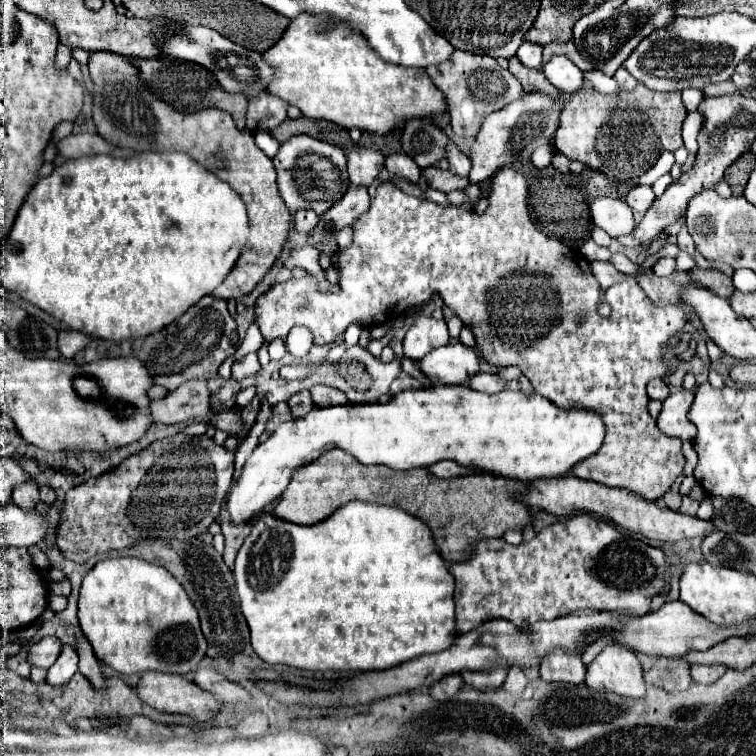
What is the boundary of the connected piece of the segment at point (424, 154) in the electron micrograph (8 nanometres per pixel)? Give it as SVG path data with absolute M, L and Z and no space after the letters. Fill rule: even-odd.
M427 119L407 121L401 135L403 151L421 169L437 165L441 159L447 157L447 149L445 149L447 141L449 141L447 133ZM437 147L439 147L439 159L437 159Z

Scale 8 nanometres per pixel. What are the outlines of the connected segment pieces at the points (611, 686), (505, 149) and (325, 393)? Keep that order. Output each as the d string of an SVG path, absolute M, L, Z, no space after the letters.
M607 645L587 667L585 685L623 697L643 697L645 681L635 653L621 645Z
M523 93L517 101L503 107L501 111L493 111L485 117L485 123L481 125L475 143L471 145L471 175L469 183L481 183L495 175L499 169L515 163L515 161L527 161L531 153L545 143L551 143L559 125L559 115L563 109L563 101L567 99L567 93L559 93L559 97L551 97L545 93Z
M327 385L311 387L311 397L315 407L331 407L331 405L347 405L347 397L343 391Z

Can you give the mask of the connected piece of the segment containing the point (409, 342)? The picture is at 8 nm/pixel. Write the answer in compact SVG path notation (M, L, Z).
M417 317L403 339L403 353L413 361L421 361L431 349L449 343L449 331L445 321L433 317Z

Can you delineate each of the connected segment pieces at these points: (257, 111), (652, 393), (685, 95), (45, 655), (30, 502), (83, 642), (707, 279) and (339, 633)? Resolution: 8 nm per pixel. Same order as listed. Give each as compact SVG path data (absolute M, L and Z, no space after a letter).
M261 93L259 97L249 99L247 129L251 133L275 129L281 121L287 119L287 107L289 107L287 101L271 95L271 93Z
M653 379L653 381L647 385L647 395L649 395L649 399L659 399L659 401L663 401L663 399L669 397L669 387L667 387L667 383L665 383L663 379Z
M687 88L681 92L682 101L688 112L697 111L704 95L694 88Z
M43 637L39 643L29 645L29 653L27 653L27 661L33 667L43 667L49 669L55 659L61 653L61 641L57 637Z
M27 481L27 483L17 485L13 491L13 501L21 509L35 509L35 505L39 503L39 489L37 489L35 481Z
M83 633L77 635L77 641L79 641L79 647L77 647L77 653L79 653L79 671L89 679L89 683L99 689L99 691L105 691L105 677L99 669L99 663L93 655L93 649L89 645L89 641L85 639Z
M695 267L695 269L691 271L689 279L701 283L703 287L715 291L715 293L721 295L721 297L729 297L729 295L733 293L733 289L735 289L731 277L725 275L725 273L719 273L719 271L705 271L705 269Z
M351 501L337 509L331 517L321 521L319 525L295 525L273 517L273 513L265 513L253 525L249 537L245 539L243 547L235 559L235 581L237 593L241 597L241 611L251 629L251 645L255 653L267 663L281 663L297 669L307 671L371 671L371 669L389 669L403 661L415 659L423 653L437 653L453 645L457 637L455 627L455 601L453 601L453 585L455 581L449 575L449 569L431 537L427 525L421 519L409 515L399 507L385 507L385 505L371 505L363 501Z

